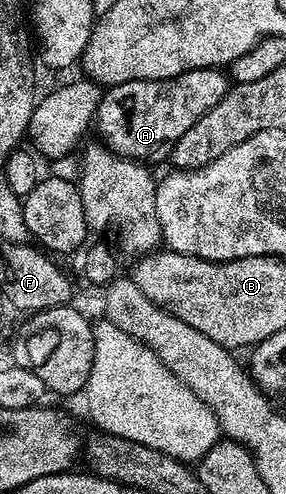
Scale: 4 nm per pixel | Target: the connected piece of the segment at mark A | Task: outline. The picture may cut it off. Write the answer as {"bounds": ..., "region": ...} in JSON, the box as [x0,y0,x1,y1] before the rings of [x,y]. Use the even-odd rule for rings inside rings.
{"bounds":[93,68,232,162],"region":[[[201,68],[167,80],[133,80],[107,87],[102,94],[93,123],[101,143],[118,156],[139,162],[169,161],[176,142],[224,98],[232,81],[222,68]]]}

